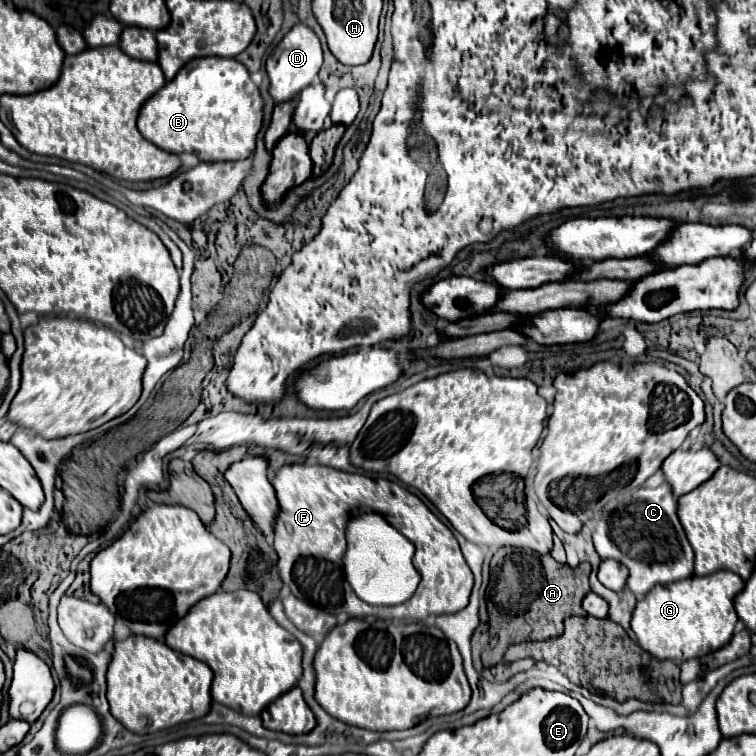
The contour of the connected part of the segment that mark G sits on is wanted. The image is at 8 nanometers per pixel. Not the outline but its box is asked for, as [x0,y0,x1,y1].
[630,570,744,660]

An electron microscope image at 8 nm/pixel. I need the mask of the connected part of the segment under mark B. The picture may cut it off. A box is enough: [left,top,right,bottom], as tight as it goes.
[138,58,262,162]

